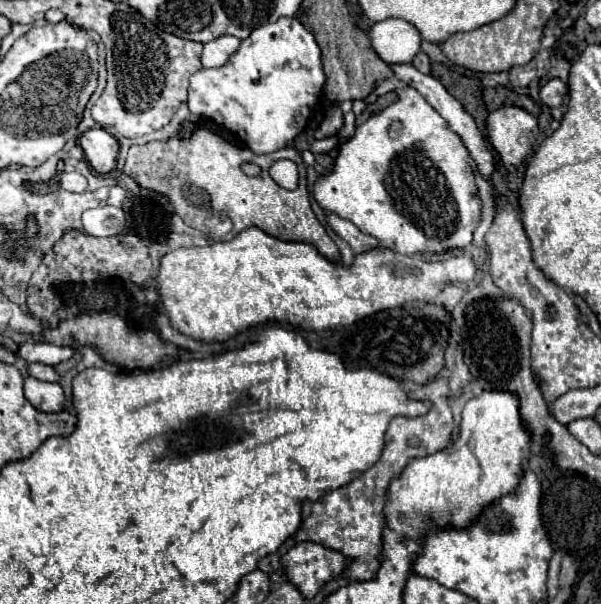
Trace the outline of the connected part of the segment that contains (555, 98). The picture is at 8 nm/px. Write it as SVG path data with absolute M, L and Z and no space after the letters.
M551 78L551 80L539 90L541 102L547 104L549 108L557 108L557 106L561 106L565 94L567 94L567 84L563 84L559 78Z

